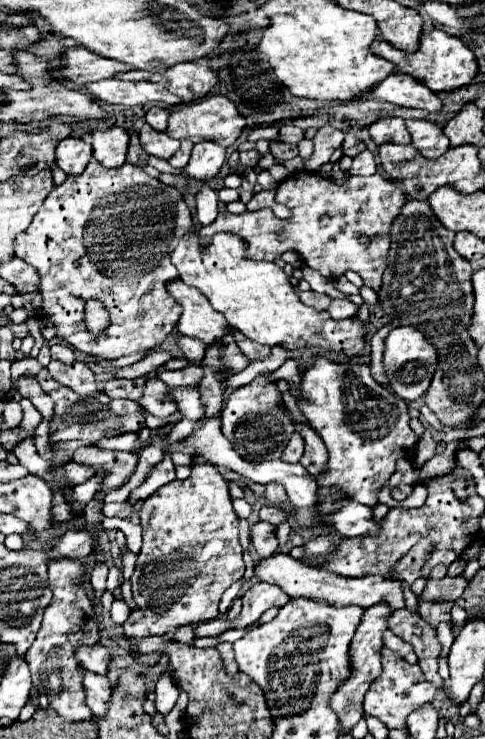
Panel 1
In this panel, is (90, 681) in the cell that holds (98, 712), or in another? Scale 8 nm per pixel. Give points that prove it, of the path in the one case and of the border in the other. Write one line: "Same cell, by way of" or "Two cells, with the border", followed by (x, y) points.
Same cell, by way of (98, 697)

